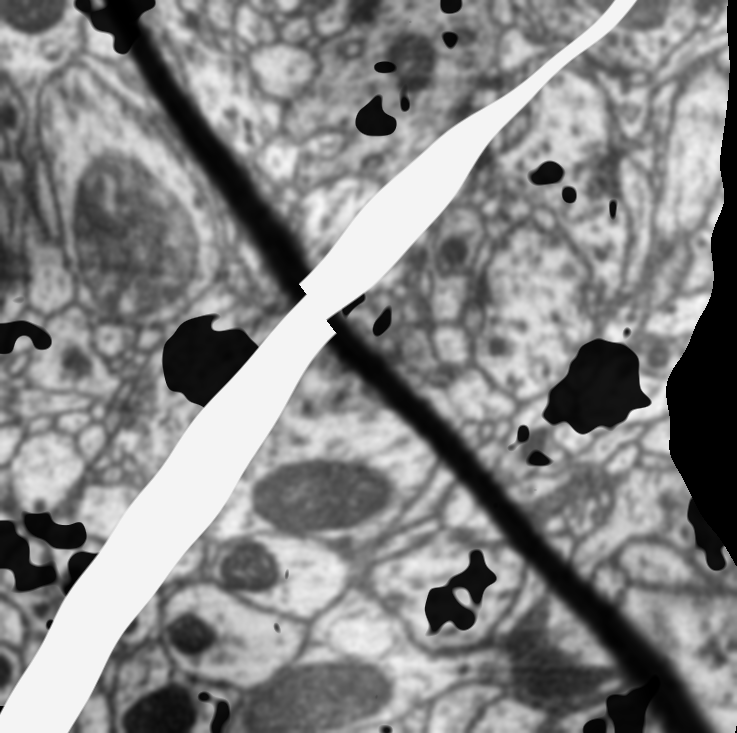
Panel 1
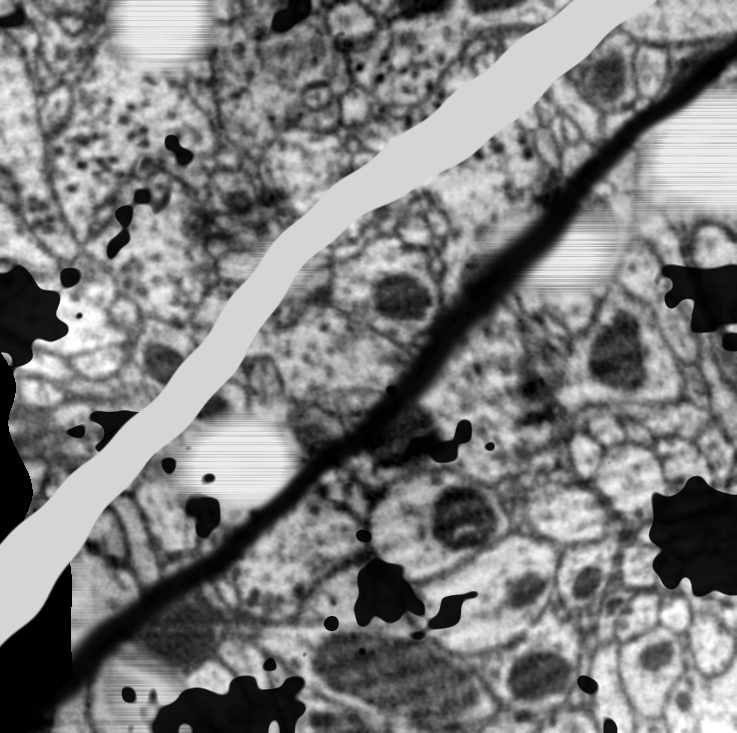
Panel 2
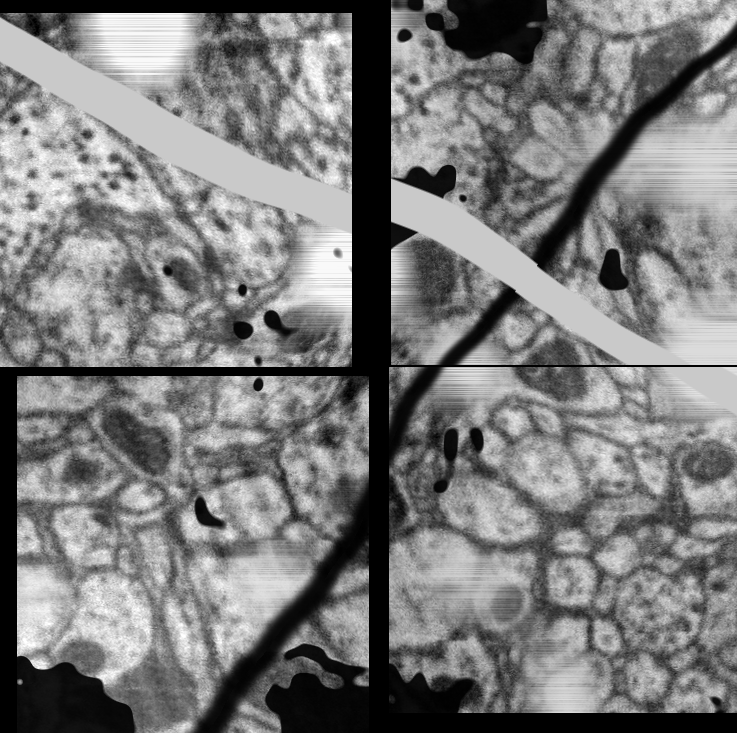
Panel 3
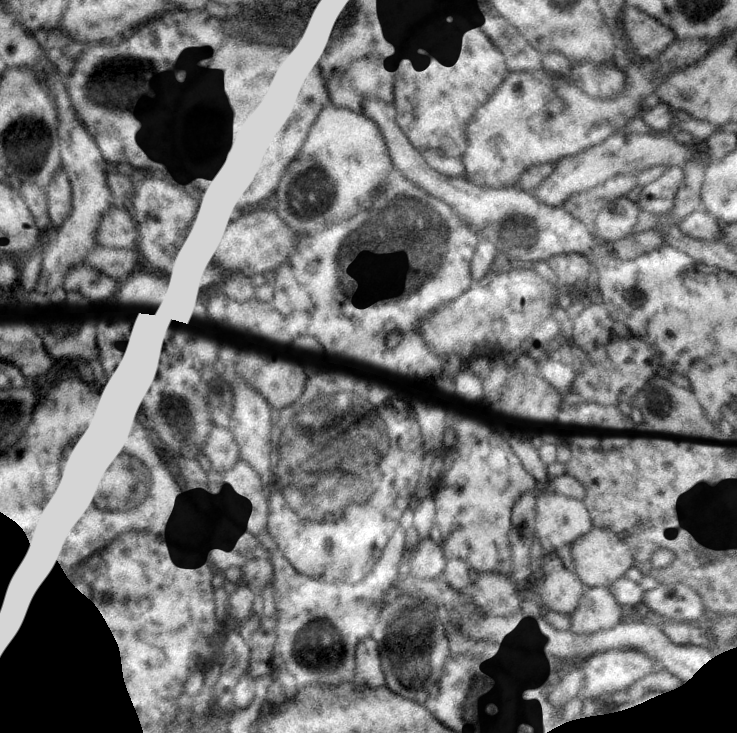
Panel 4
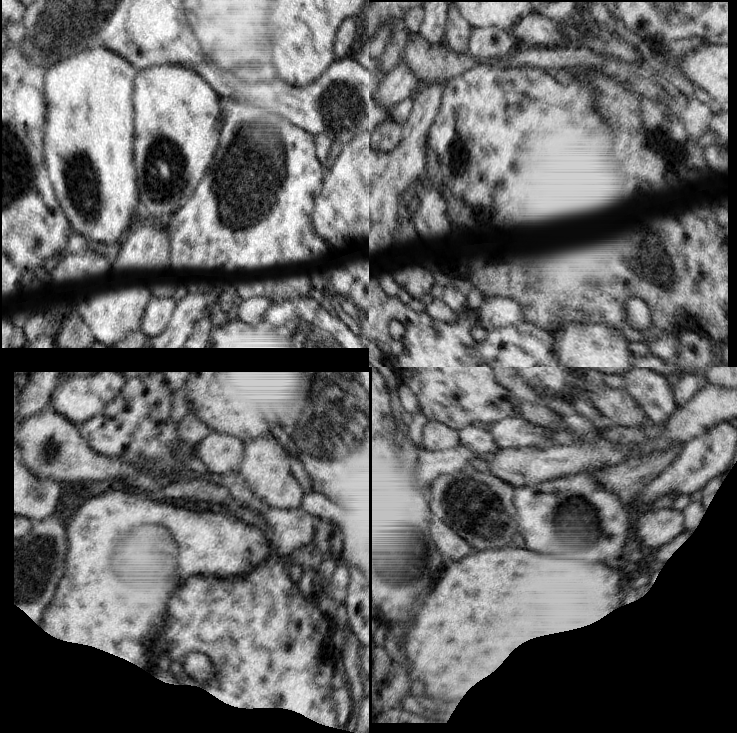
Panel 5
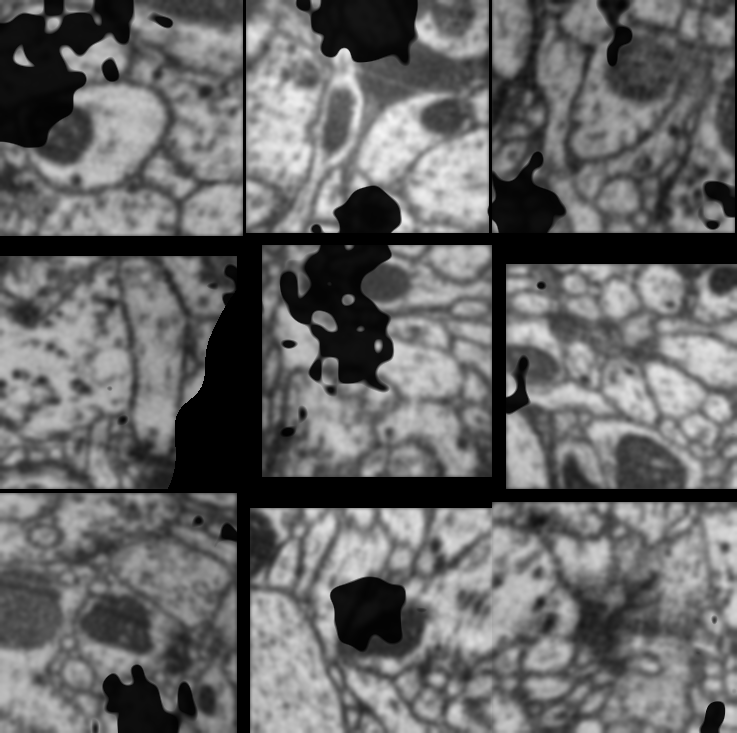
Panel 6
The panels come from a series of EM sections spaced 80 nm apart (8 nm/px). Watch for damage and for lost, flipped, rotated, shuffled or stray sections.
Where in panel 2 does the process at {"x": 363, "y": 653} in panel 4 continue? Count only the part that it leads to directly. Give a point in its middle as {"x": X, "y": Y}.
{"x": 652, "y": 65}

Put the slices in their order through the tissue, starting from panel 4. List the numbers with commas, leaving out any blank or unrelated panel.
4, 5, 1, 2, 3, 6

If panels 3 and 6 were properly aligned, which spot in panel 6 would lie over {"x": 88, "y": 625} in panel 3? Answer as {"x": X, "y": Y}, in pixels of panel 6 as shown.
{"x": 418, "y": 140}

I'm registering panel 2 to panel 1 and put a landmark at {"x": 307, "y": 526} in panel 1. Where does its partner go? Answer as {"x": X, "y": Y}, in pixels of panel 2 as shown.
{"x": 402, "y": 473}

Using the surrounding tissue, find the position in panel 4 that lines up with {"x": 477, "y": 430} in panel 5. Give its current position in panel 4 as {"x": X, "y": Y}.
{"x": 463, "y": 573}

